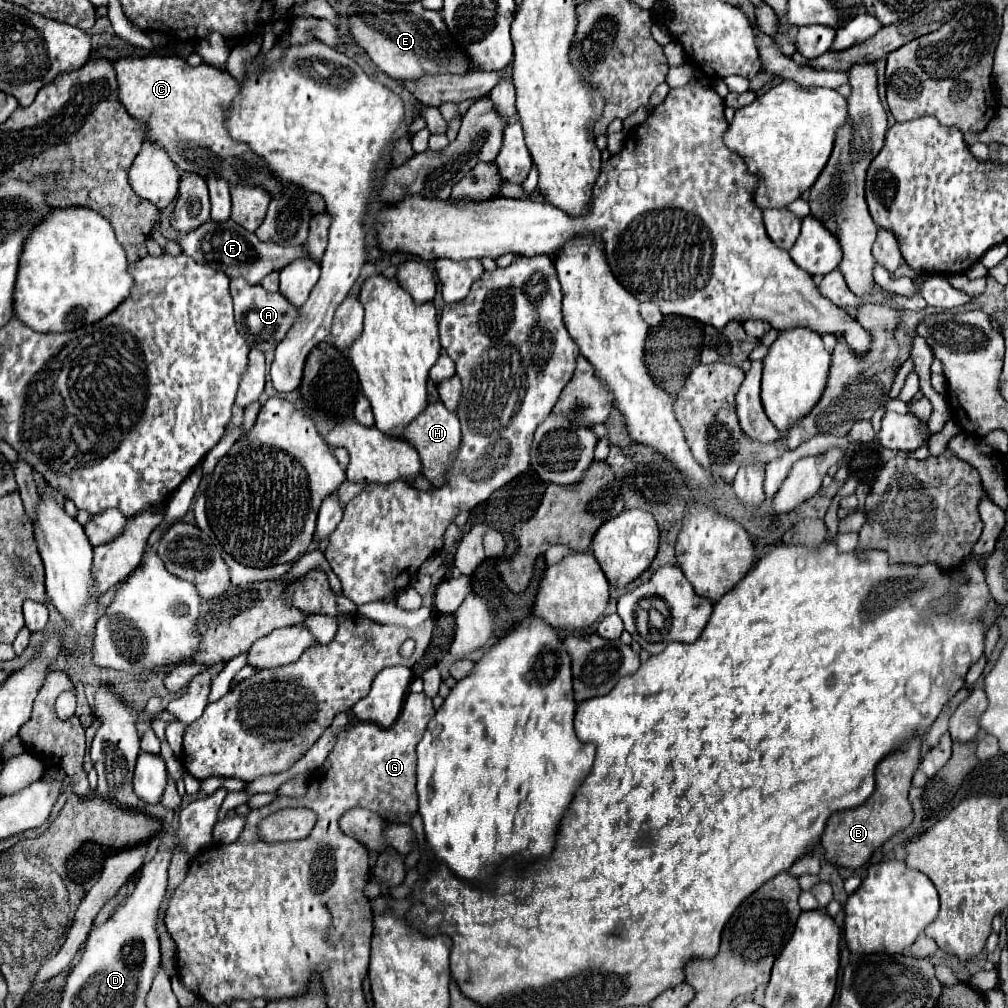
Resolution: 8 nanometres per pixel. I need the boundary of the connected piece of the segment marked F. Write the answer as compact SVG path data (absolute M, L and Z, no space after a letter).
M228 219L226 223L202 223L196 231L190 231L180 237L180 247L186 255L190 255L196 263L210 265L216 271L224 271L230 279L244 277L248 283L256 285L262 277L266 277L272 271L280 271L290 261L298 257L308 257L302 247L280 247L270 241L260 241L254 233L246 231L242 225Z

